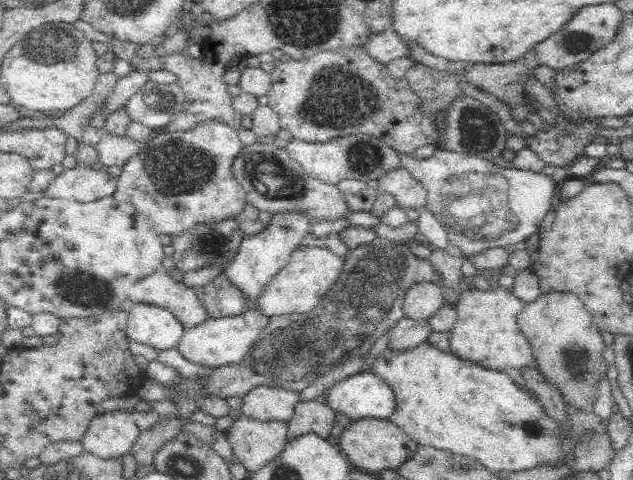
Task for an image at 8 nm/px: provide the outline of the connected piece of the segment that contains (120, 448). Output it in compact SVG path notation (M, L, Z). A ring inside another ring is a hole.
M127 410L97 414L81 439L83 451L101 458L123 456L131 451L142 430Z

